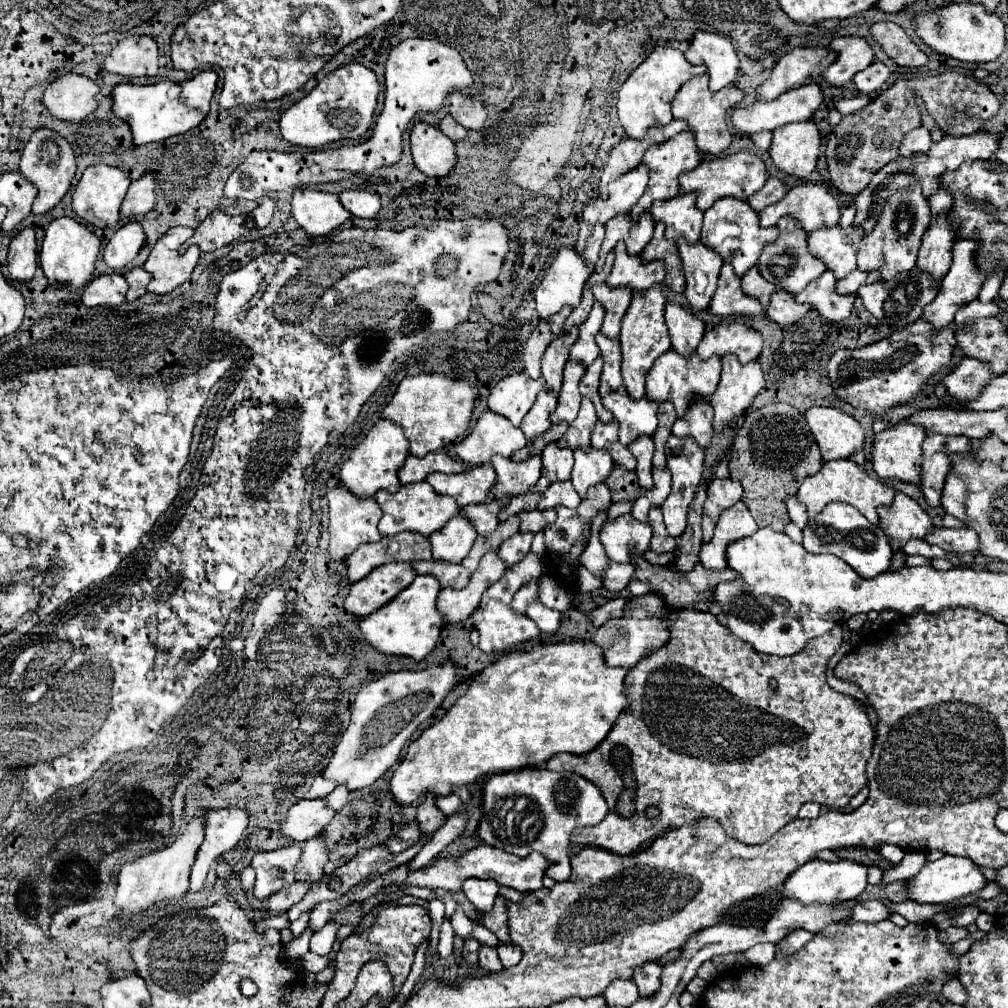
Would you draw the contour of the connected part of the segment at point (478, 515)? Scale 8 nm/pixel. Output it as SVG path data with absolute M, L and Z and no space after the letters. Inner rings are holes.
M508 496L488 504L468 504L468 508L462 508L462 512L474 522L478 534L488 536L498 528L498 512L504 508L504 504L508 504Z

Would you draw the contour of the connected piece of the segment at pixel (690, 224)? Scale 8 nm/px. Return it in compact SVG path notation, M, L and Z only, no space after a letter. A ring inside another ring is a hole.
M696 192L680 194L672 200L656 200L656 204L652 204L652 216L666 224L668 238L700 240L702 212L696 206Z

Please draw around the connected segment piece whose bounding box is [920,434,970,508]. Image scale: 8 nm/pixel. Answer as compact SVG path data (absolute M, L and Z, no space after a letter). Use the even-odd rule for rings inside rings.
M928 434L922 442L922 472L920 472L920 490L926 498L926 504L936 508L940 506L944 478L950 470L950 454L968 452L970 440L964 436L942 436Z

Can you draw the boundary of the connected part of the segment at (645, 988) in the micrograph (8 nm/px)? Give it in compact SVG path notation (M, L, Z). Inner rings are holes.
M646 962L638 968L634 968L632 980L636 982L640 996L652 996L656 994L656 988L660 986L660 964L656 962Z

